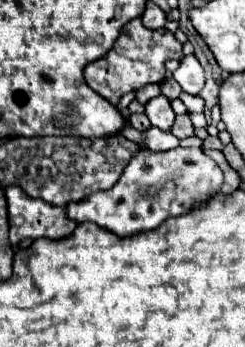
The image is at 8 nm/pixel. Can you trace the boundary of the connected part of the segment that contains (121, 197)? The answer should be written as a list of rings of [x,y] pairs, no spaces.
[[[176,147],[164,153],[150,153],[148,149],[142,149],[136,157],[132,157],[128,169],[122,173],[122,179],[118,179],[112,189],[98,191],[78,203],[68,203],[66,215],[76,223],[90,221],[118,237],[132,237],[136,233],[156,229],[160,225],[160,219],[166,221],[168,217],[186,215],[188,203],[190,207],[202,207],[220,191],[222,181],[222,171],[214,163],[214,159],[204,155],[202,149]]]

